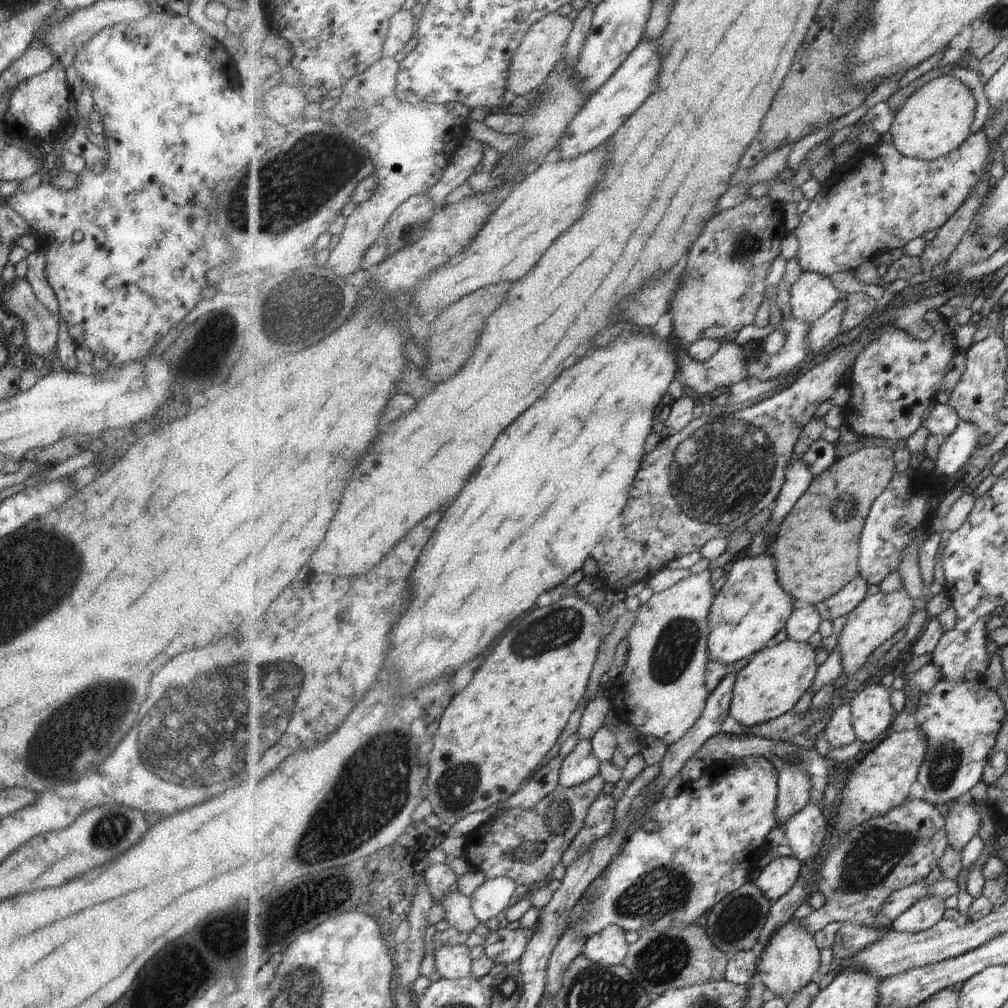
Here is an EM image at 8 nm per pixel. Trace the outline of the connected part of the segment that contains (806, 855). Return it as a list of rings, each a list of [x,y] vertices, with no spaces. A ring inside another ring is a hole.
[[[810,800],[800,813],[787,821],[783,830],[792,850],[791,856],[804,864],[812,862],[827,842],[829,825],[831,823],[823,816],[820,804]]]

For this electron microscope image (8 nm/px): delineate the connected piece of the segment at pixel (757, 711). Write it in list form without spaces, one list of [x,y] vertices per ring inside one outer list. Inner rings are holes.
[[[789,638],[760,650],[746,661],[745,667],[738,672],[730,716],[749,729],[793,710],[803,694],[812,688],[820,667],[815,662],[814,648],[805,641]]]

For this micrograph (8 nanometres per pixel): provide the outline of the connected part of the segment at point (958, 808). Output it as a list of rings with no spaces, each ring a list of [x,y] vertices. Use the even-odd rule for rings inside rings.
[[[951,801],[946,817],[946,831],[950,844],[960,851],[980,832],[982,816],[975,803]]]

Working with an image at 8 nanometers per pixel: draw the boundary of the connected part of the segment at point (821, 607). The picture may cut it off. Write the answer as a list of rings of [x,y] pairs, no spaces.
[[[861,576],[852,580],[842,591],[830,599],[816,605],[819,614],[825,620],[835,620],[851,614],[867,596],[868,582]]]

